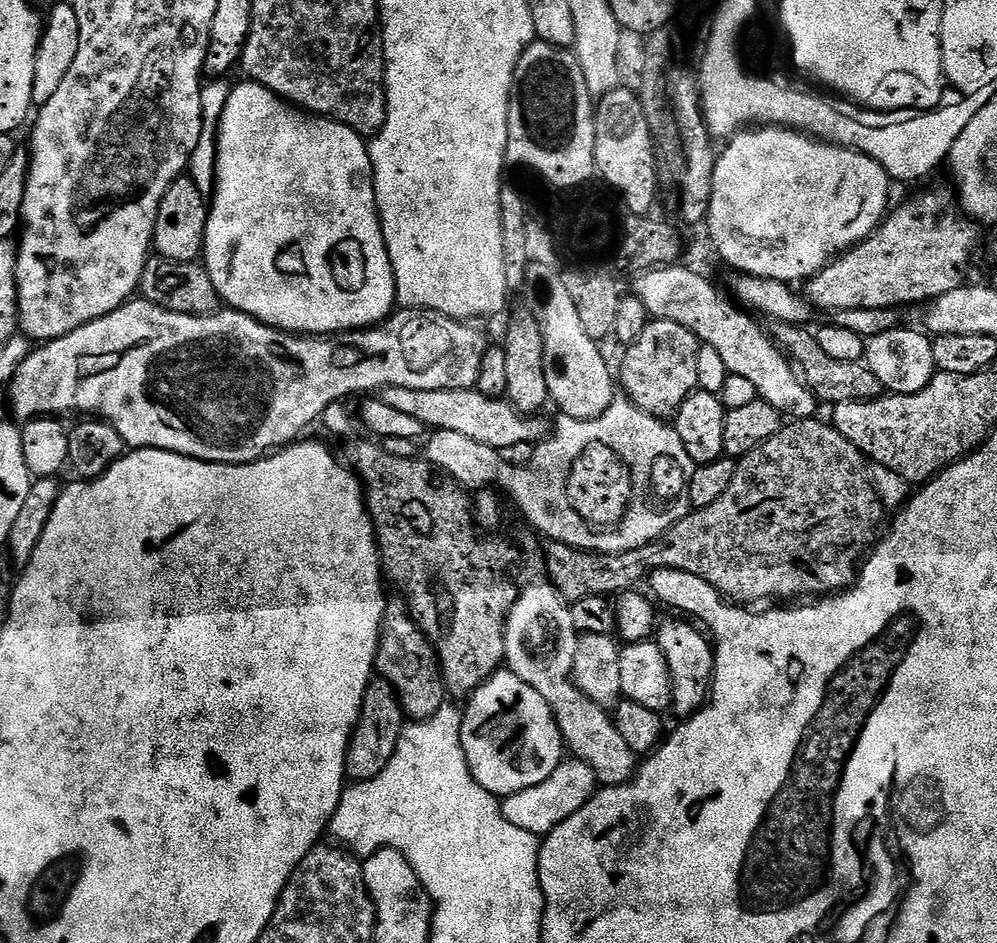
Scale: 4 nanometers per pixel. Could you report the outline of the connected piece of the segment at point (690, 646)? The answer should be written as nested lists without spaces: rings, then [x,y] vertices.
[[[676,619],[680,620],[659,621],[654,633],[654,642],[662,650],[662,654],[666,654],[666,666],[670,666],[671,715],[680,716],[676,718],[687,718],[702,711],[712,694],[712,679],[716,673],[716,650],[713,641],[705,633],[704,637],[699,632],[701,629],[691,619]]]

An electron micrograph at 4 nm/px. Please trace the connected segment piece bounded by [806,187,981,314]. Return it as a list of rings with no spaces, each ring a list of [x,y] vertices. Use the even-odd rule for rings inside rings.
[[[951,187],[948,188],[932,188],[929,192],[914,197],[901,208],[893,207],[872,235],[835,257],[821,272],[811,277],[806,284],[806,299],[813,309],[820,311],[821,308],[829,314],[846,310],[900,310],[903,309],[903,304],[924,306],[942,294],[950,294],[950,290],[965,287],[964,275],[967,274],[968,263],[976,252],[981,229],[965,217],[958,203],[957,193]]]

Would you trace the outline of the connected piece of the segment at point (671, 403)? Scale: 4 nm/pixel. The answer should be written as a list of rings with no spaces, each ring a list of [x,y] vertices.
[[[652,320],[642,330],[642,338],[638,338],[634,343],[627,345],[624,356],[624,365],[618,368],[618,384],[622,389],[623,395],[632,401],[634,406],[638,406],[646,414],[656,416],[659,420],[667,421],[675,417],[682,402],[691,396],[700,387],[698,382],[698,354],[701,350],[701,343],[698,337],[686,326],[678,326],[678,322],[666,322],[665,320]]]

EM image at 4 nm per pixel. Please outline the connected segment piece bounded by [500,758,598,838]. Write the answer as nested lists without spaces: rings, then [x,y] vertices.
[[[568,758],[558,766],[558,770],[554,770],[554,774],[550,774],[550,778],[546,778],[546,782],[538,782],[538,786],[530,786],[530,790],[518,790],[518,794],[503,797],[500,809],[506,822],[543,838],[566,822],[566,818],[578,814],[578,810],[582,810],[582,806],[586,806],[588,799],[595,796],[597,791],[594,770],[578,759]]]

